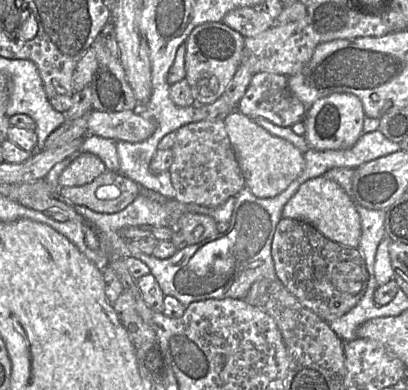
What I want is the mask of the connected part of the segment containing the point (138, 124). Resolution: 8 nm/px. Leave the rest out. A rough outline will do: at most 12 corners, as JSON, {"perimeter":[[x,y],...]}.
{"perimeter":[[90,111],[88,135],[142,142],[156,124],[133,111]]}

